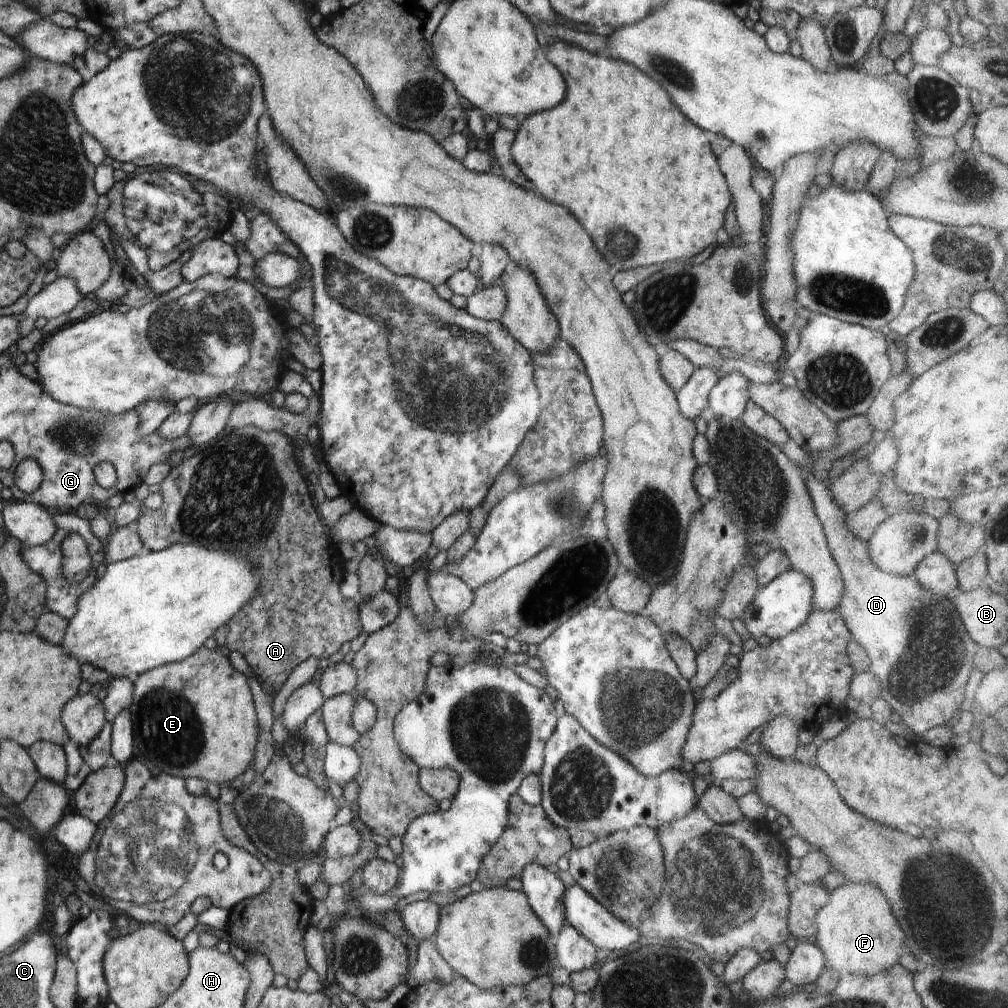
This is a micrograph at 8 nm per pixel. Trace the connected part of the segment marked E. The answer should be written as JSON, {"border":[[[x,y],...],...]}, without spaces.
{"border":[[[200,647],[193,656],[189,656],[182,662],[173,662],[153,668],[146,673],[139,674],[138,679],[133,682],[133,697],[129,704],[130,714],[132,716],[132,730],[134,731],[134,746],[138,748],[140,756],[150,760],[158,770],[166,772],[166,774],[174,774],[174,776],[182,776],[183,779],[190,777],[204,779],[215,789],[220,785],[235,780],[240,774],[254,761],[254,751],[258,740],[258,718],[254,709],[254,700],[252,700],[252,692],[248,686],[247,676],[232,667],[228,656],[224,656],[215,649],[207,649]]]}

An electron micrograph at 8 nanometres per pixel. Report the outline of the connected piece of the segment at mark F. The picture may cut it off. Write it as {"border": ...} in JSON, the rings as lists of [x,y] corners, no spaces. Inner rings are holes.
{"border":[[[846,882],[840,888],[828,893],[827,903],[818,910],[816,914],[816,934],[814,938],[818,940],[814,944],[824,952],[827,966],[830,966],[839,976],[846,974],[876,974],[890,970],[898,965],[901,956],[898,956],[898,948],[904,944],[904,934],[898,930],[898,922],[894,920],[890,906],[884,898],[884,894],[870,886],[870,884],[860,884],[860,882]]]}

